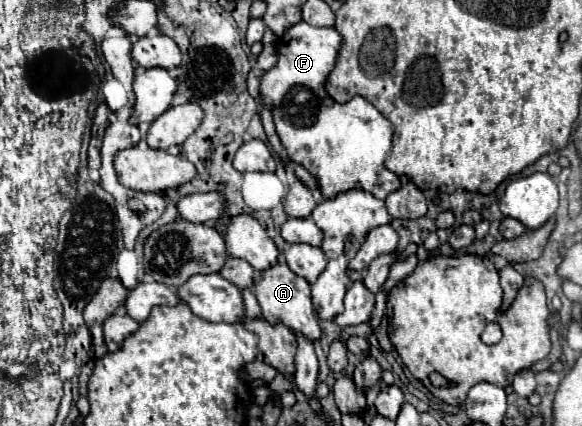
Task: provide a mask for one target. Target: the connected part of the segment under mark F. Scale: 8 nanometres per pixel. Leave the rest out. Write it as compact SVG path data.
M299 21L285 31L277 47L279 61L261 79L261 103L273 113L277 135L285 145L289 159L301 163L315 175L315 179L319 181L319 191L325 199L333 199L335 195L351 189L363 189L379 199L385 199L389 193L397 191L401 187L399 177L383 165L385 153L391 149L393 125L363 97L353 97L347 103L337 103L329 99L325 91L325 79L335 67L335 57L341 47L339 31L333 27L313 27L305 21Z

